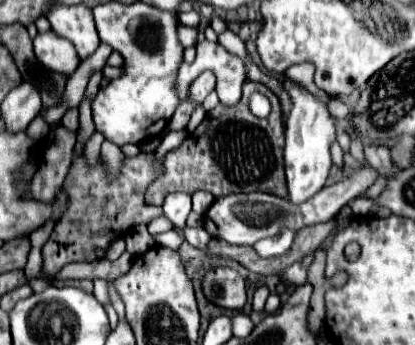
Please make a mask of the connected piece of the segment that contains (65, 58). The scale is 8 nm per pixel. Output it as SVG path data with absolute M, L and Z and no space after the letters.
M51 29L45 33L37 33L37 37L33 39L33 49L37 59L57 73L71 75L81 61L73 43L57 37Z

